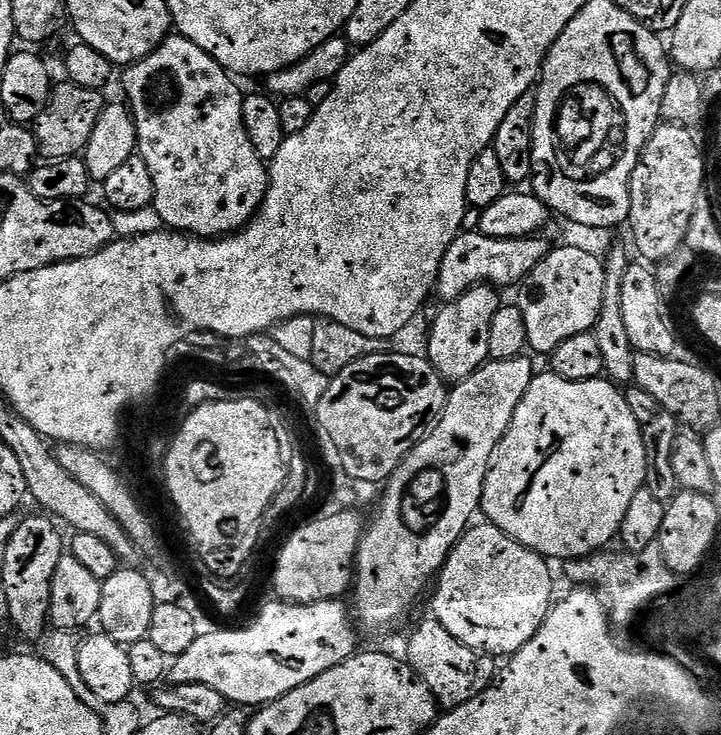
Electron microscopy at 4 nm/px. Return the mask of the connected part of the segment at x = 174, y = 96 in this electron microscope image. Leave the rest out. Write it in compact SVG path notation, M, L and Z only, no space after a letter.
M179 34L169 35L160 45L146 58L142 58L137 64L129 64L123 69L124 72L124 96L129 112L132 113L132 124L136 127L136 139L139 141L138 154L146 162L150 170L150 178L154 178L154 198L152 203L158 214L161 215L161 222L174 232L187 232L190 236L201 238L219 238L234 232L239 232L253 216L260 210L260 203L264 200L264 195L268 189L268 168L262 158L250 146L250 138L246 138L246 126L242 126L242 102L245 93L240 92L240 88L235 79L225 68L206 50L198 50L194 42L190 42L185 36Z

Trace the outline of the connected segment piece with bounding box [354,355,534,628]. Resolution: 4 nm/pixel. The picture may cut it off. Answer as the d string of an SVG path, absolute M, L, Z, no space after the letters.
M523 355L513 360L489 360L488 363L482 365L474 374L470 374L470 378L459 381L459 383L449 391L448 401L444 404L444 410L440 413L435 423L431 425L430 431L423 438L417 440L416 445L408 451L403 462L398 465L395 472L388 477L386 483L383 485L383 488L385 487L384 497L380 500L380 509L377 510L376 517L370 520L370 523L365 527L364 537L360 540L360 549L356 551L356 566L354 569L356 608L354 604L354 616L361 625L364 623L368 628L390 627L391 624L419 598L420 591L424 588L424 583L426 583L428 579L431 581L433 577L439 573L446 562L448 553L451 552L454 545L460 541L460 537L468 531L474 520L472 515L477 515L480 506L482 490L486 482L486 474L488 473L488 467L492 464L492 456L495 454L497 446L500 445L500 440L506 434L506 430L514 418L514 410L518 410L518 402L522 402L522 398L526 394L526 390L532 381L534 369L532 369L532 364L528 359L529 357L527 355Z

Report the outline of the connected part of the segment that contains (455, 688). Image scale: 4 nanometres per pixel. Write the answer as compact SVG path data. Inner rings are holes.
M435 618L427 619L408 636L406 663L416 671L416 677L428 687L430 694L434 694L441 709L457 708L482 694L497 679L497 661L458 642L458 638L454 638L454 634L450 634L450 630L446 630L446 626L442 626Z

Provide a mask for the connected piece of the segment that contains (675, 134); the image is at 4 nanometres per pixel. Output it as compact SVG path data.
M661 122L650 134L646 146L642 150L640 160L634 166L634 174L628 180L630 194L630 214L627 227L632 228L632 240L641 252L643 259L648 262L668 260L687 238L687 226L690 224L691 214L694 213L695 202L704 187L704 156L696 145L693 129L684 128L680 124Z

